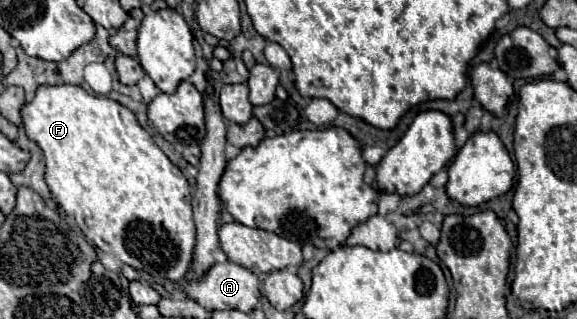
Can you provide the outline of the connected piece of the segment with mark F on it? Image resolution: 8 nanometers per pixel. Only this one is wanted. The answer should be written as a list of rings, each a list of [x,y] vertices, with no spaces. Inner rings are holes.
[[[55,84],[39,86],[35,98],[21,108],[21,116],[27,138],[43,150],[45,182],[53,198],[77,222],[89,244],[155,278],[181,280],[187,274],[195,244],[189,182],[139,126],[131,110],[107,96],[89,94],[81,86]]]

